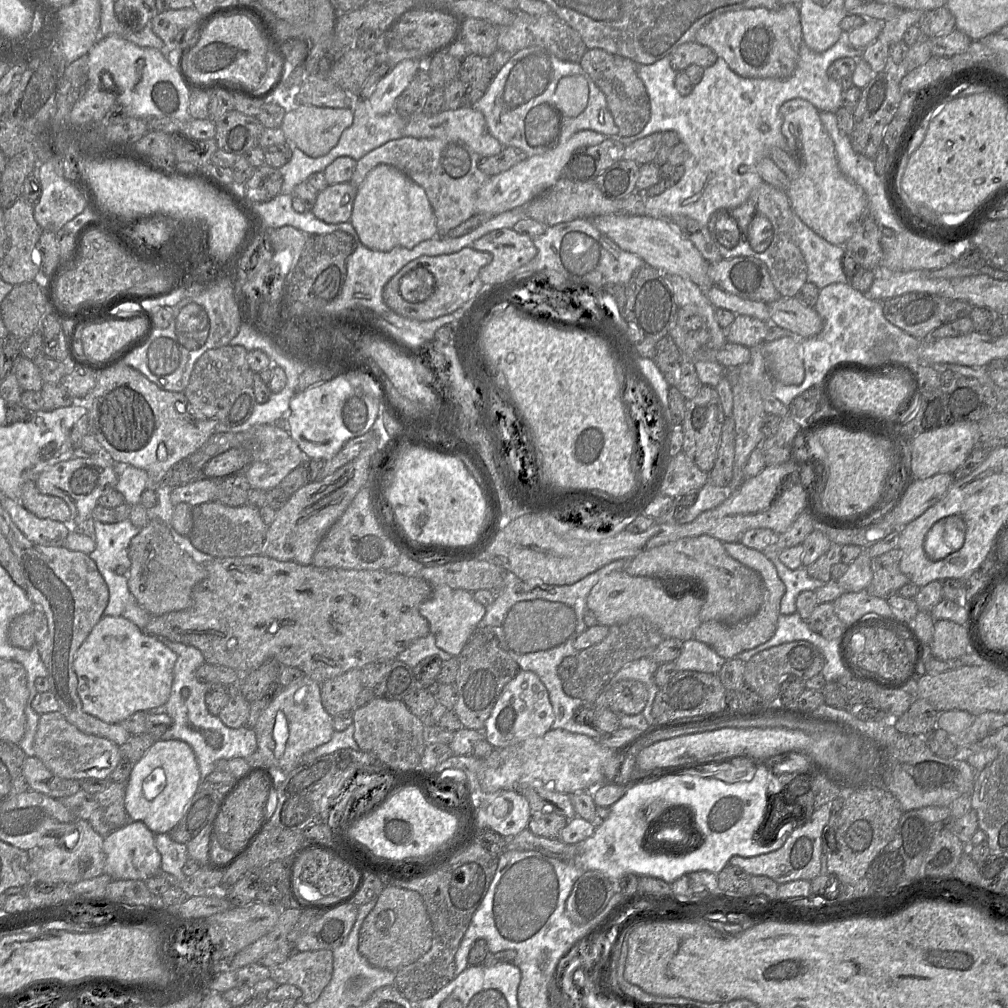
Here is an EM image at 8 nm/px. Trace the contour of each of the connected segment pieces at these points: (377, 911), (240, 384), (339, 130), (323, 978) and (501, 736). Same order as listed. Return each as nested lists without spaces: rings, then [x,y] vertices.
[[[386,885],[359,931],[359,953],[373,966],[396,972],[422,957],[432,946],[433,931],[422,897],[415,891]]]
[[[231,344],[204,352],[196,361],[184,391],[191,405],[219,423],[228,426],[243,424],[256,405],[254,372],[247,362],[247,353],[245,347]]]
[[[287,105],[281,129],[288,143],[297,147],[309,157],[318,158],[326,155],[338,143],[341,134],[351,126],[353,120],[354,113],[352,108]]]
[[[331,950],[294,951],[285,962],[268,969],[270,978],[278,985],[298,987],[302,991],[300,1001],[309,1005],[331,980],[333,955]]]
[[[520,670],[501,691],[490,716],[485,721],[483,733],[495,749],[503,749],[544,735],[552,729],[553,722],[554,710],[547,688],[534,672]]]

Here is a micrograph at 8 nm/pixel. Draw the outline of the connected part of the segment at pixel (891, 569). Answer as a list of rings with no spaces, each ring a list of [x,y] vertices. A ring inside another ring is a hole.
[[[891,549],[871,559],[872,580],[865,590],[874,596],[887,598],[910,579],[899,568],[902,551]]]

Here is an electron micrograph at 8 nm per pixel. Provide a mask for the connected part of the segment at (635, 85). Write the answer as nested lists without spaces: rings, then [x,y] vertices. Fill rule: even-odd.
[[[592,49],[586,51],[579,64],[606,96],[608,109],[619,129],[617,137],[609,138],[618,139],[639,133],[648,121],[649,97],[648,91],[636,73],[637,63],[602,49]]]

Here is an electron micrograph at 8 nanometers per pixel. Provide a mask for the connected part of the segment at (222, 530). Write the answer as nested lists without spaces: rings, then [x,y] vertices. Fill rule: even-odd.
[[[218,501],[202,503],[192,508],[192,520],[188,535],[191,544],[213,558],[244,557],[263,552],[268,525],[264,523],[259,508],[248,503],[239,507],[230,507]]]

